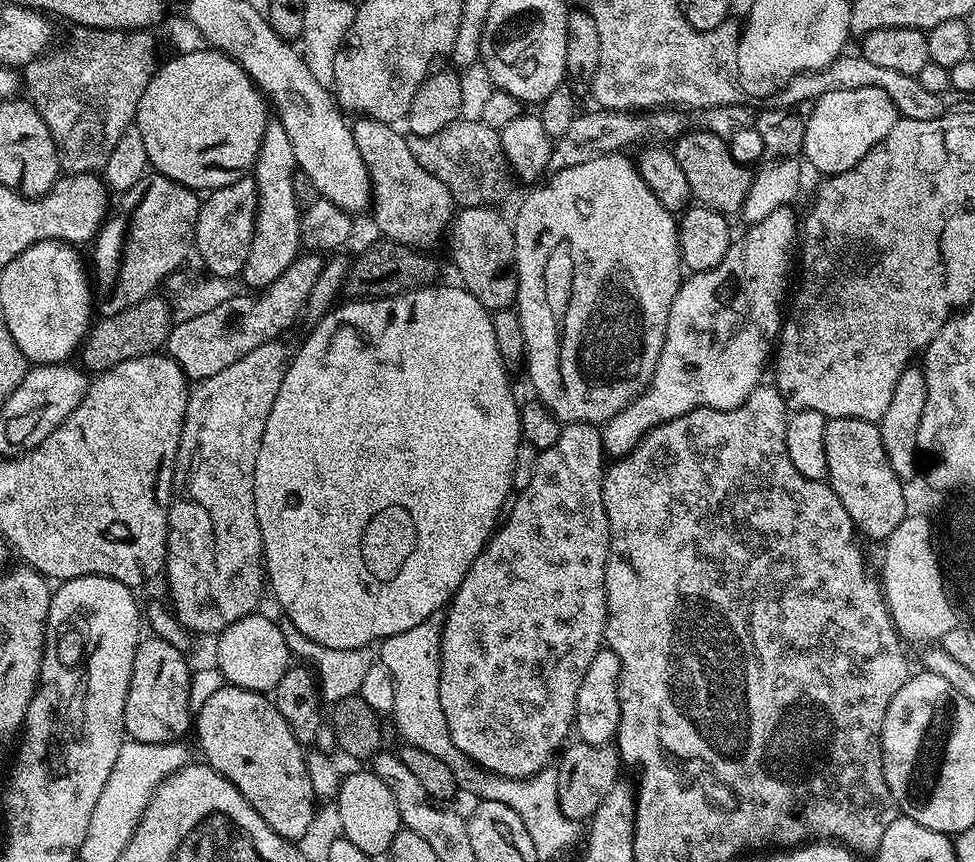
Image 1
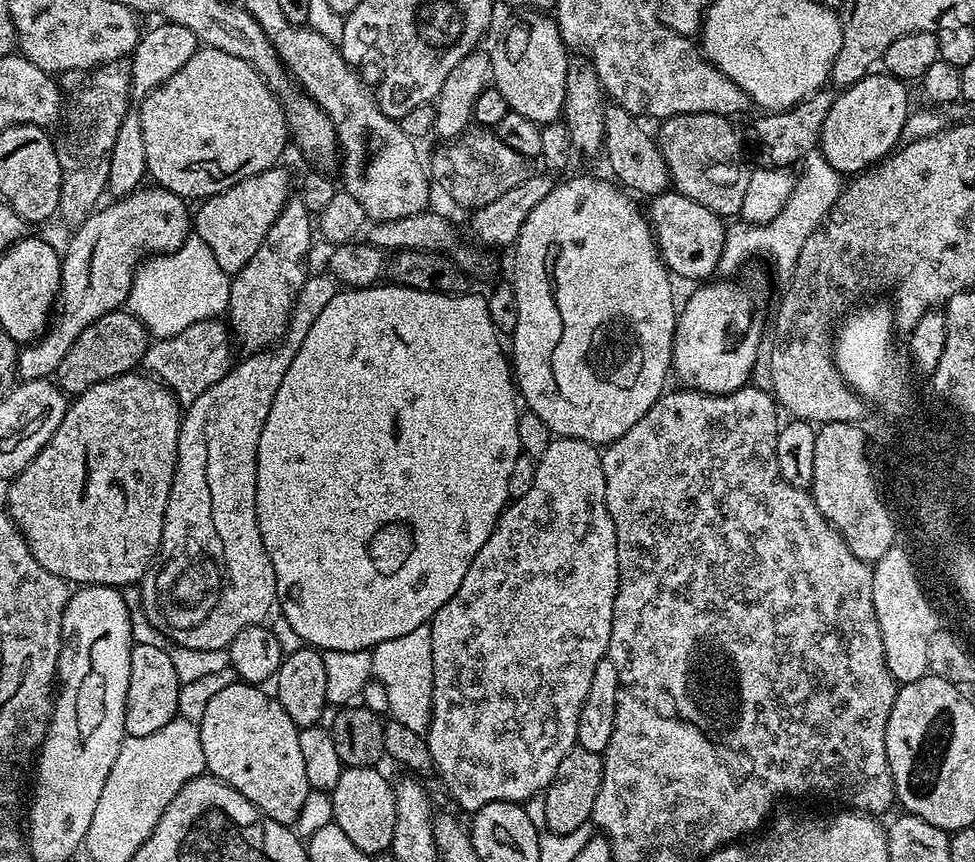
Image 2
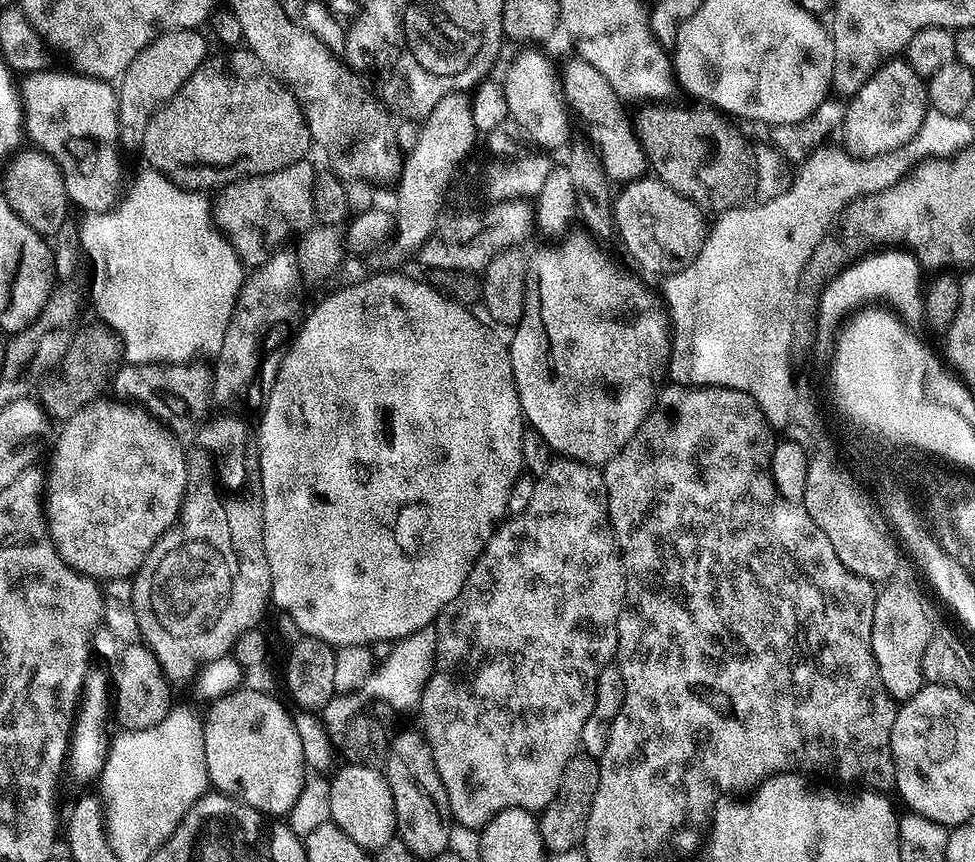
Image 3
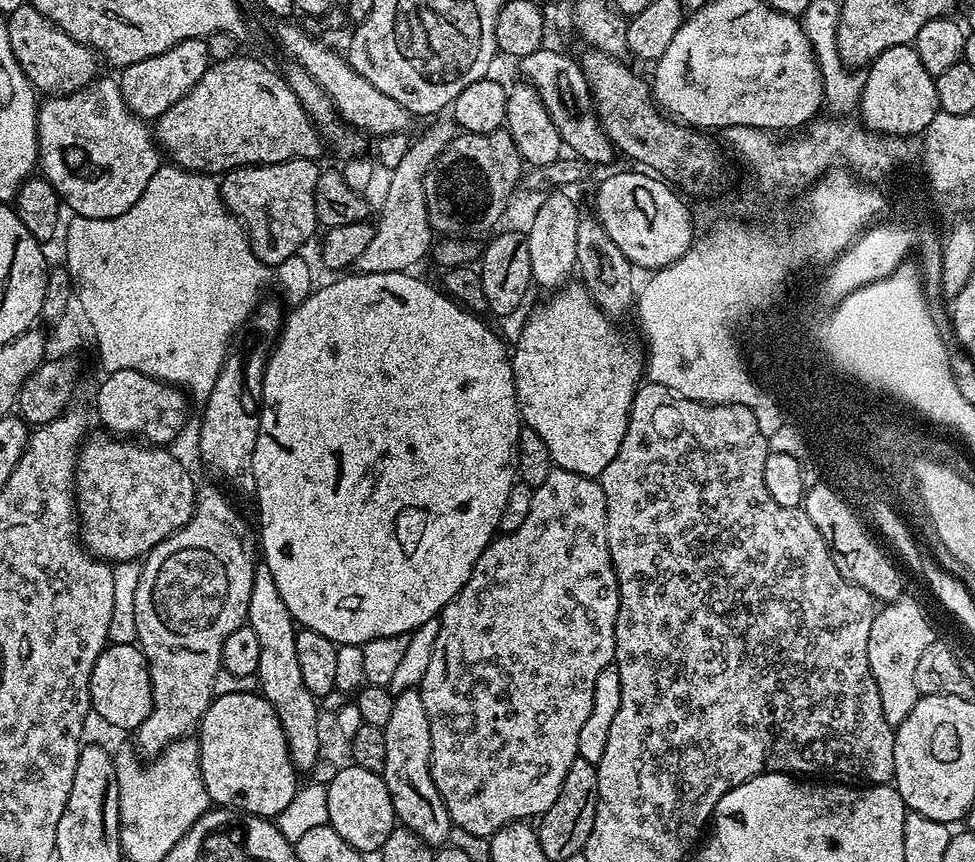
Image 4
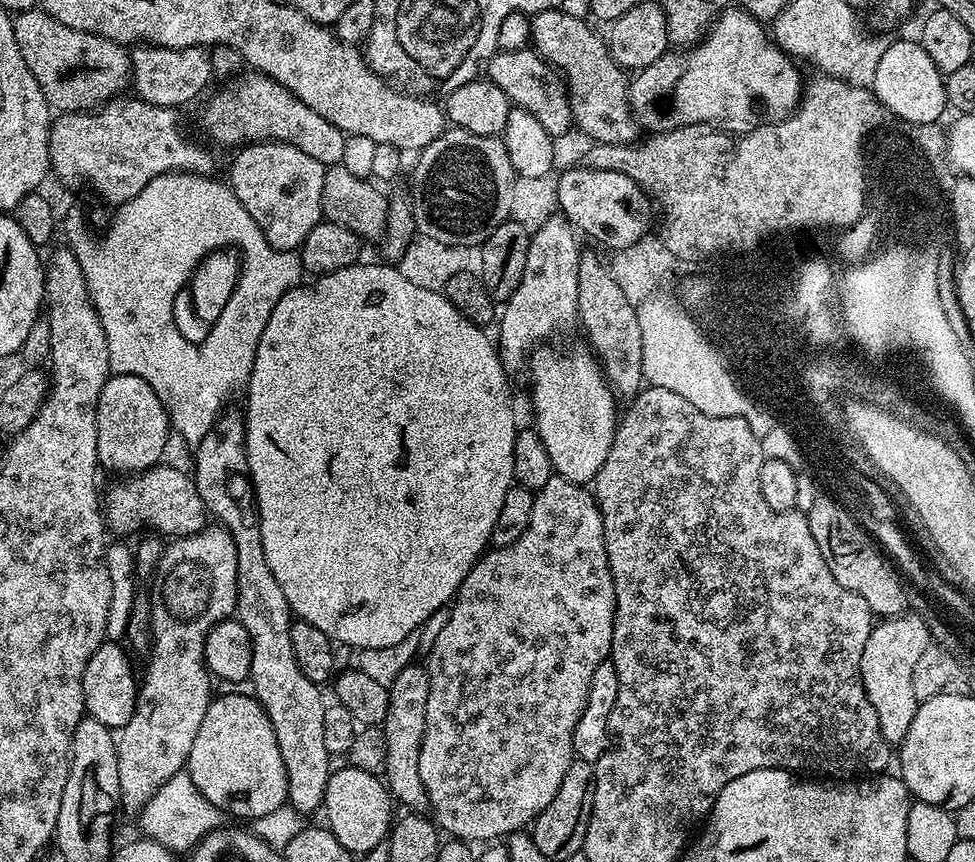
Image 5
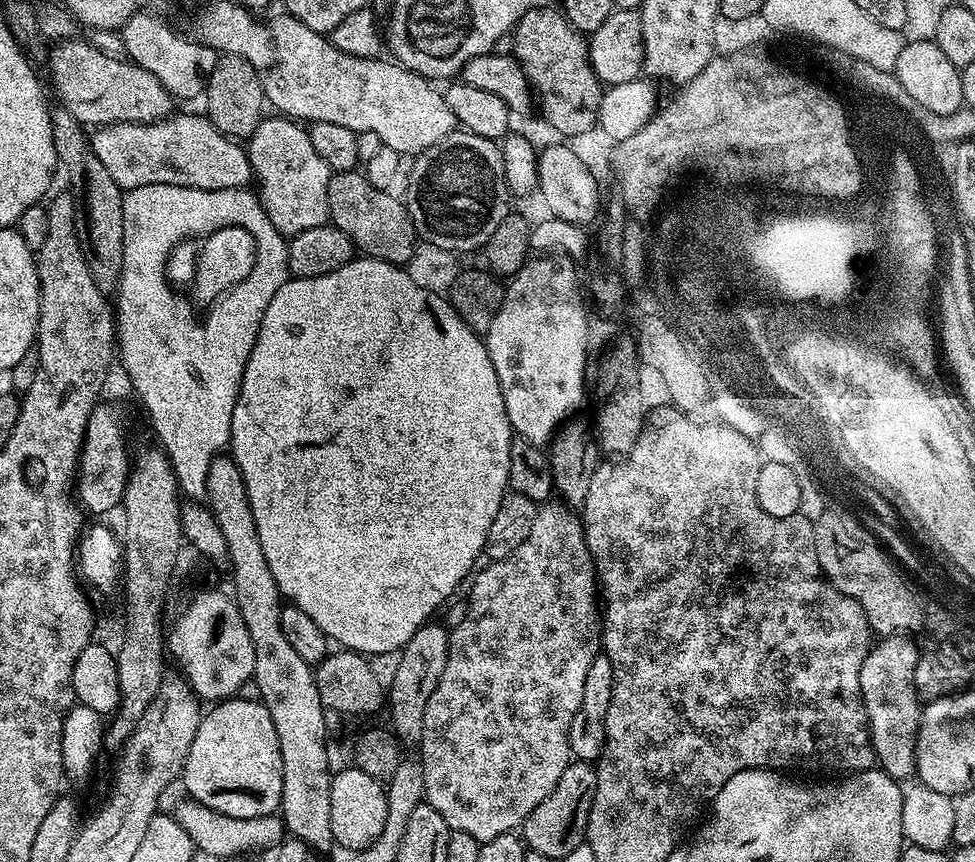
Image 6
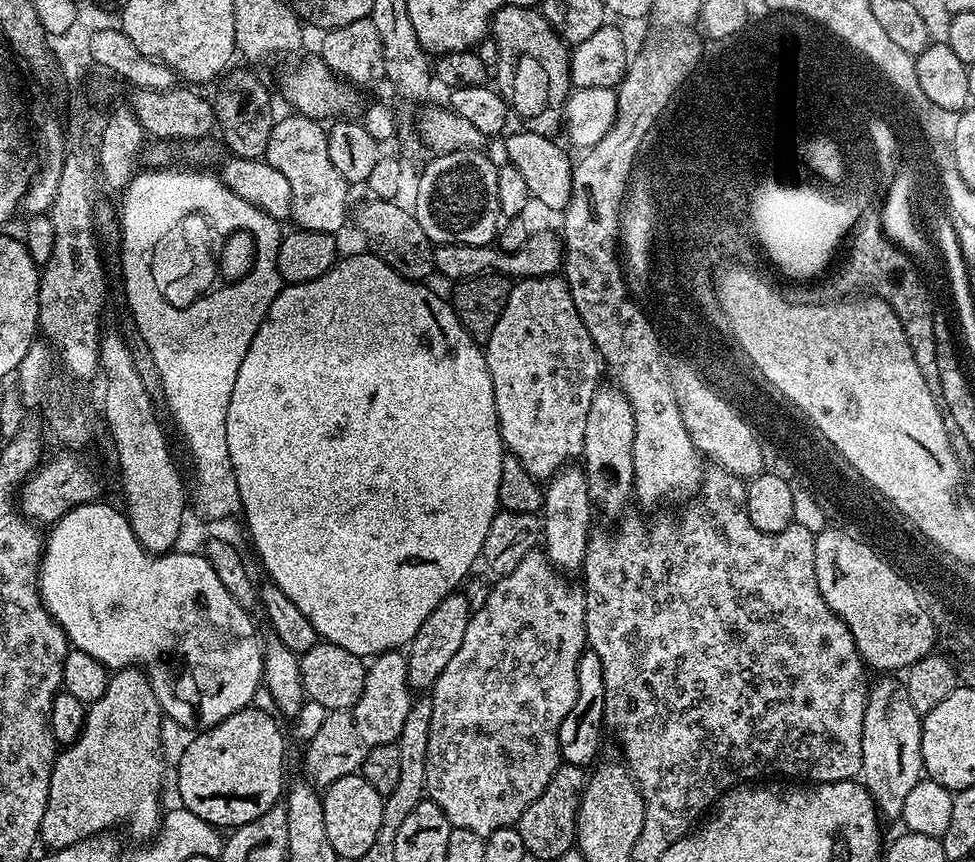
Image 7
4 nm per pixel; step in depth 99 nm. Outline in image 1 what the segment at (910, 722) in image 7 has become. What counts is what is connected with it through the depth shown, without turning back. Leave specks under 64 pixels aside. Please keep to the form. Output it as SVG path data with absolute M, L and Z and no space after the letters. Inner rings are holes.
M909 514L904 521L883 541L884 548L884 580L882 576L882 591L888 604L888 612L900 639L928 640L924 642L943 641L953 616L948 612L941 591L940 578L937 575L936 563L932 561L931 548L928 548L928 526L931 519L927 515L915 516Z

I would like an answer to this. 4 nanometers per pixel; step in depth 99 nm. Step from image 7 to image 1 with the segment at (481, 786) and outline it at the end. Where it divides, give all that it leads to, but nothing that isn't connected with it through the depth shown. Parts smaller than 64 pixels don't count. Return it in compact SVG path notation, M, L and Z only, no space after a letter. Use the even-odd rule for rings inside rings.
M595 424L563 425L558 434L558 442L554 442L554 446L543 449L537 455L530 486L521 488L515 493L502 523L492 533L488 543L478 554L478 558L474 558L466 578L462 578L458 590L452 595L444 612L444 626L440 629L442 714L446 714L446 726L452 739L452 745L465 758L484 769L485 772L493 772L515 780L525 780L526 777L533 776L535 772L541 772L543 768L549 767L553 763L554 757L561 751L565 741L569 739L569 737L567 738L568 732L570 736L573 731L578 686L582 686L582 678L586 675L586 669L590 667L594 654L598 654L598 650L604 644L604 631L608 617L606 562L610 554L610 526L604 509L605 471L606 453L601 429Z

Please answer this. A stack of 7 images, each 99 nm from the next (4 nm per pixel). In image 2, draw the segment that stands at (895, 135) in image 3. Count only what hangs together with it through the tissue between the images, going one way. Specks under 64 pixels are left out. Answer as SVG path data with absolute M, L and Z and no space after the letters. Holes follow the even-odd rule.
M869 74L833 99L820 131L818 150L842 174L859 174L877 164L901 143L910 115L905 81L887 74Z

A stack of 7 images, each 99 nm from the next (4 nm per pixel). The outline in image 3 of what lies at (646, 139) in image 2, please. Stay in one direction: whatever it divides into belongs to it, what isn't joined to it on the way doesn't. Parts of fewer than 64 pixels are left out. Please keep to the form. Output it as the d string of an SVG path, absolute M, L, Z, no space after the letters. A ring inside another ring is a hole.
M571 58L562 64L562 87L564 90L564 103L573 113L578 112L584 116L589 126L592 127L591 143L600 154L600 161L604 167L609 181L631 182L641 179L649 171L648 159L642 150L640 140L636 137L633 117L628 116L625 101L606 82L606 77L590 66L590 62L579 58Z

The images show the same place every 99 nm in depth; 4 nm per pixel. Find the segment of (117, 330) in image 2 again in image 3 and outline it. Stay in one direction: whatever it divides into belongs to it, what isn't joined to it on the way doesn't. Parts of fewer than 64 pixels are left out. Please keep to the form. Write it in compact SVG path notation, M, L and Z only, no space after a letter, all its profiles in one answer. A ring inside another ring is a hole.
M95 323L86 325L84 329L81 327L73 335L70 346L66 350L66 354L62 354L58 366L40 382L38 402L53 421L66 421L74 414L78 414L78 410L82 410L82 406L101 399L121 366L120 337L107 324Z

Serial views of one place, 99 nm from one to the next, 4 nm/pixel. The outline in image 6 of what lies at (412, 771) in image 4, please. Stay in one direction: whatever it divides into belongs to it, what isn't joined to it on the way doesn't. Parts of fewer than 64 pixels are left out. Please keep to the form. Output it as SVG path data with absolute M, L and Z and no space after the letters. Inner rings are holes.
M436 623L422 625L414 634L414 638L404 644L394 682L386 689L386 711L392 715L390 731L404 746L419 745L422 722L426 722L426 702L430 702L430 694L434 694L438 678L442 678L442 670L446 670L449 629L443 623Z

